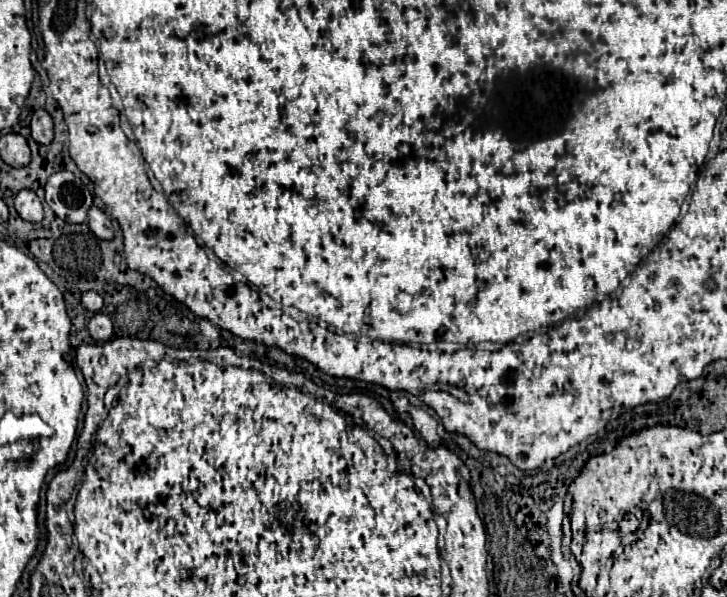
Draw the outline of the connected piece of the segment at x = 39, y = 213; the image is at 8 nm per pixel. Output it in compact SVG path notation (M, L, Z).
M22 190L14 200L14 208L28 222L42 222L42 218L44 218L42 202L32 190Z

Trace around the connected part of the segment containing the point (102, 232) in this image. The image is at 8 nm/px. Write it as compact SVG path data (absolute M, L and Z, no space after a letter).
M92 206L88 210L88 226L100 240L112 240L114 238L114 230L112 230L112 222L110 222L108 214L104 214L96 206Z

